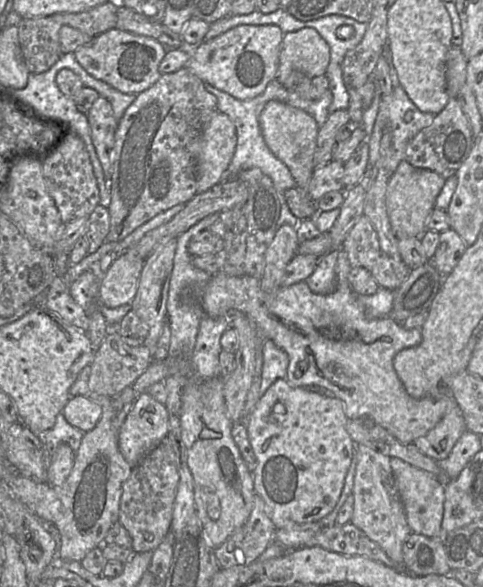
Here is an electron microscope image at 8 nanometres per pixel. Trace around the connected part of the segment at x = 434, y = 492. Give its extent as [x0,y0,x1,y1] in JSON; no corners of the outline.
[390,457,445,538]

